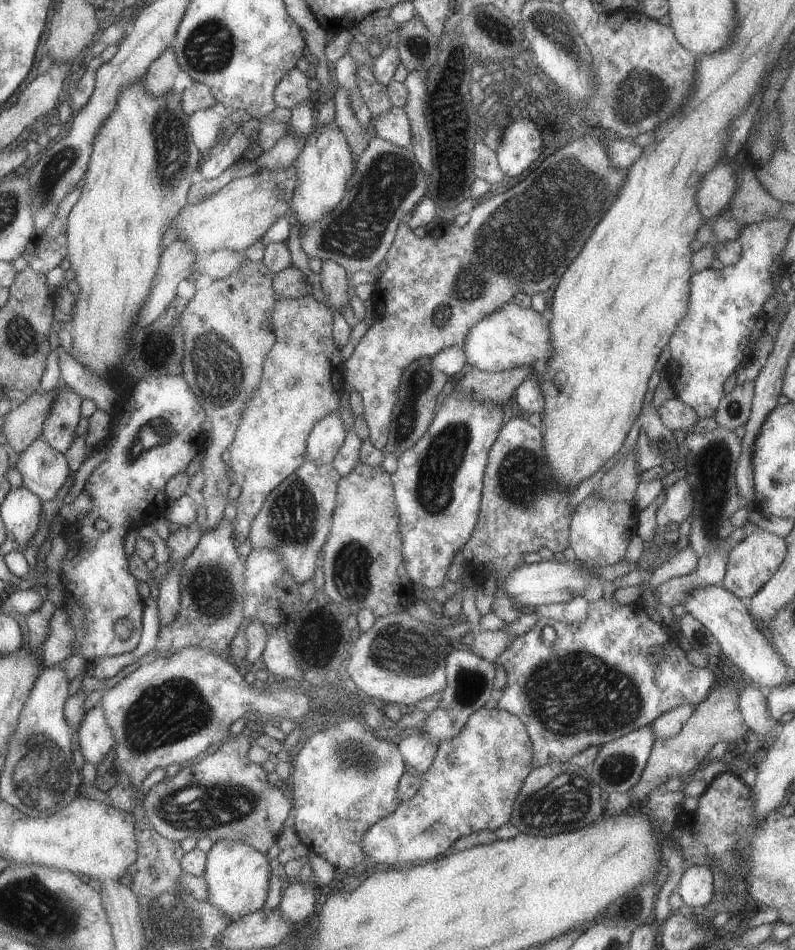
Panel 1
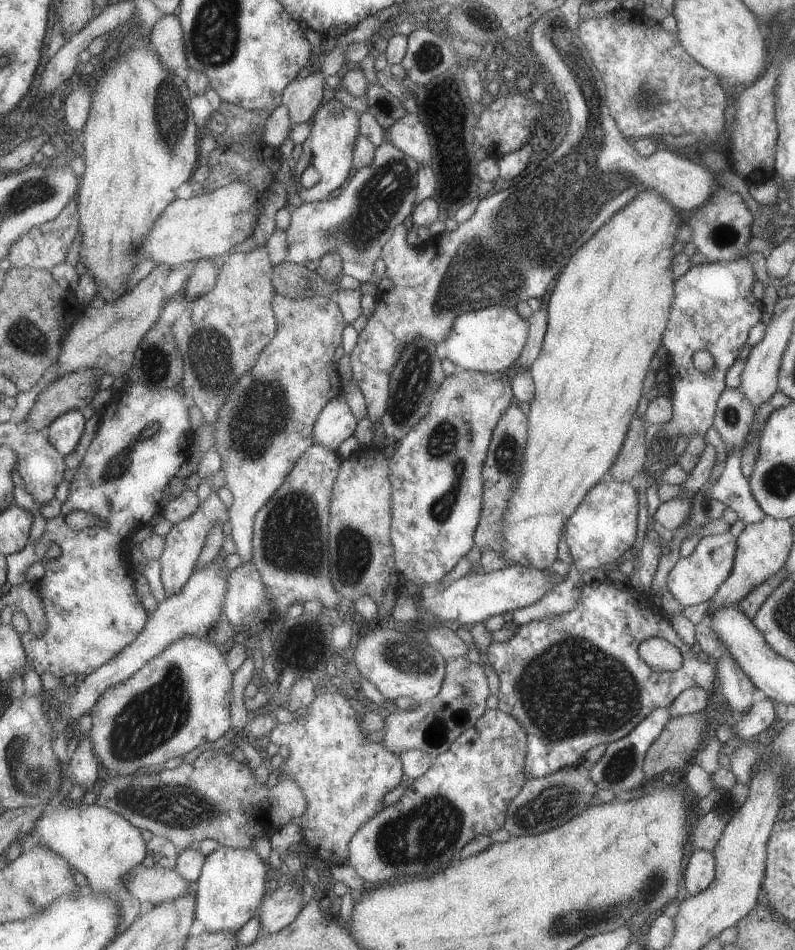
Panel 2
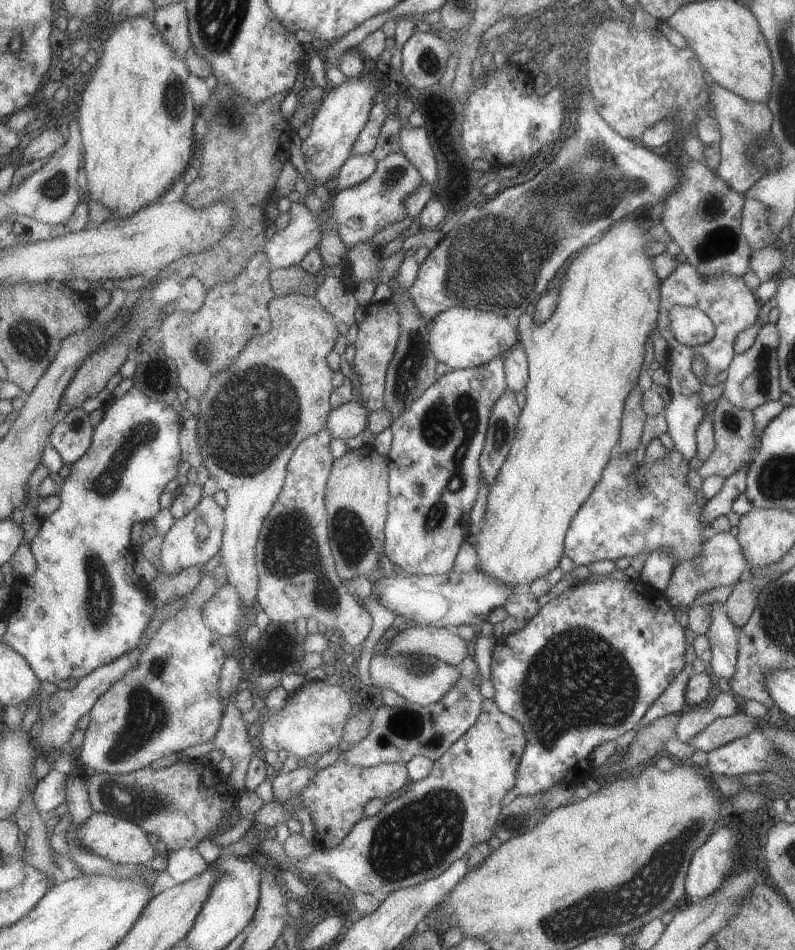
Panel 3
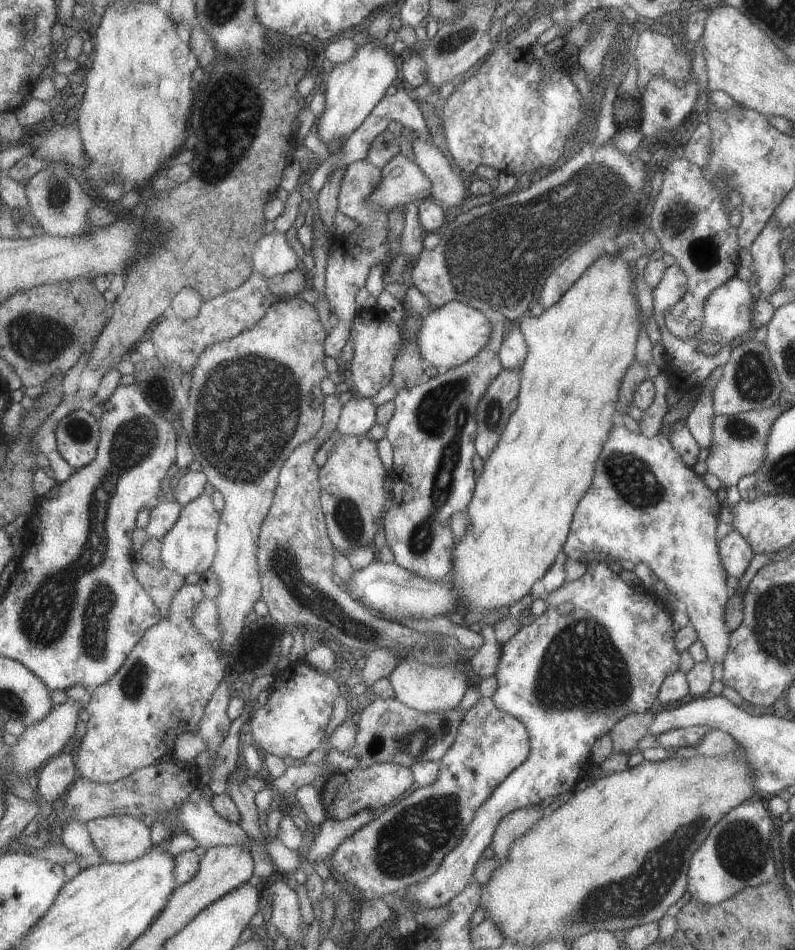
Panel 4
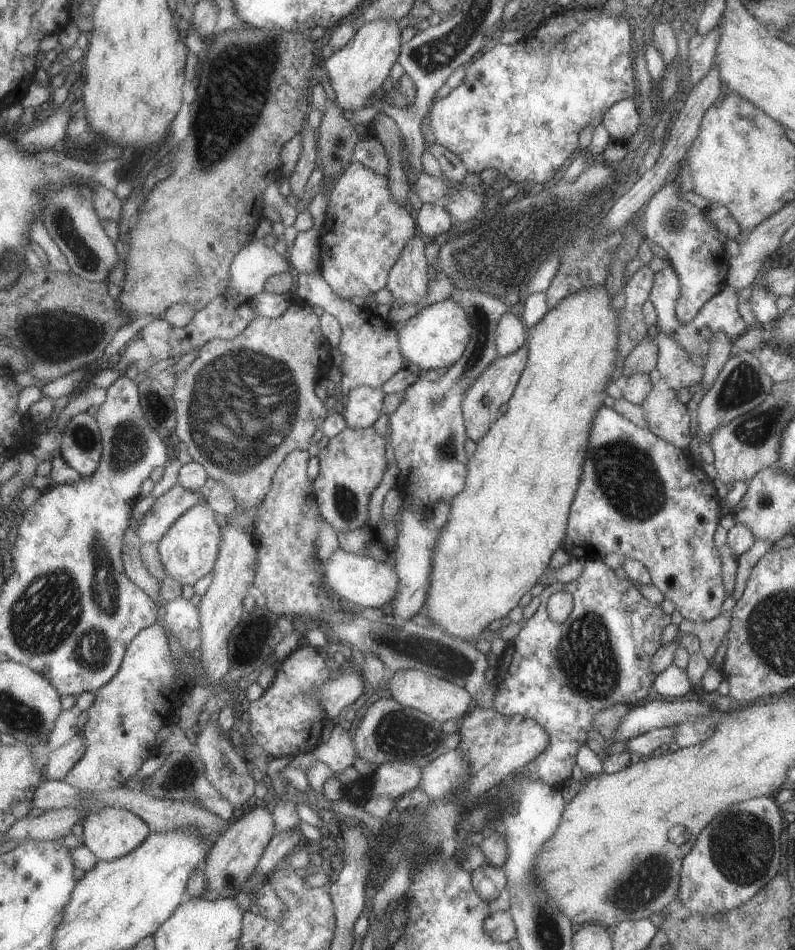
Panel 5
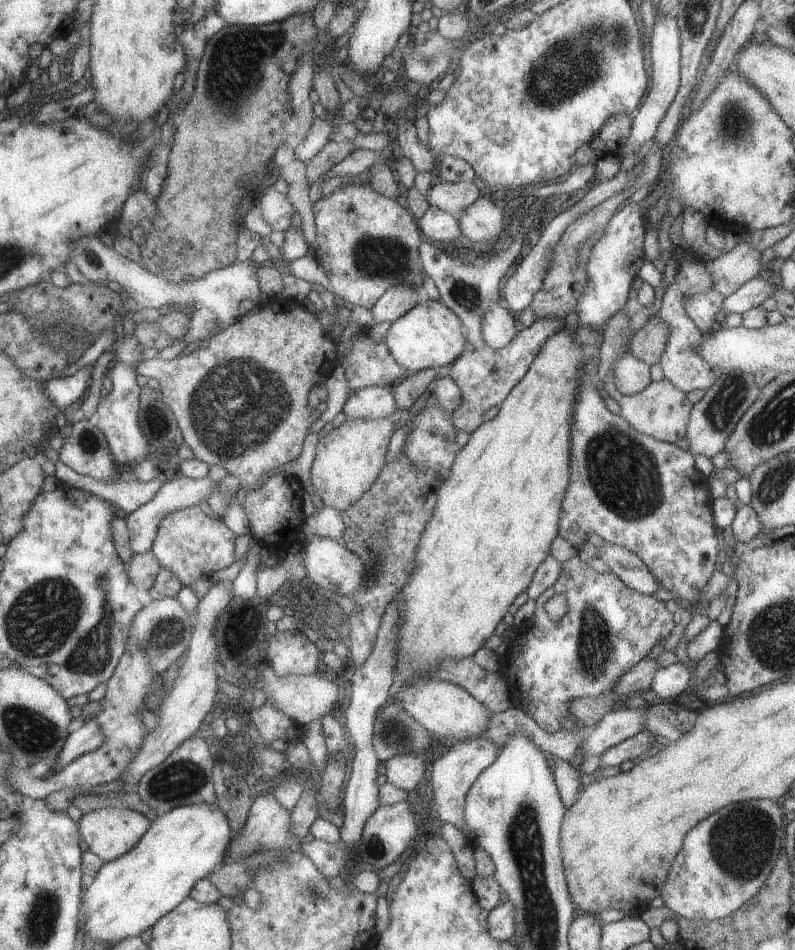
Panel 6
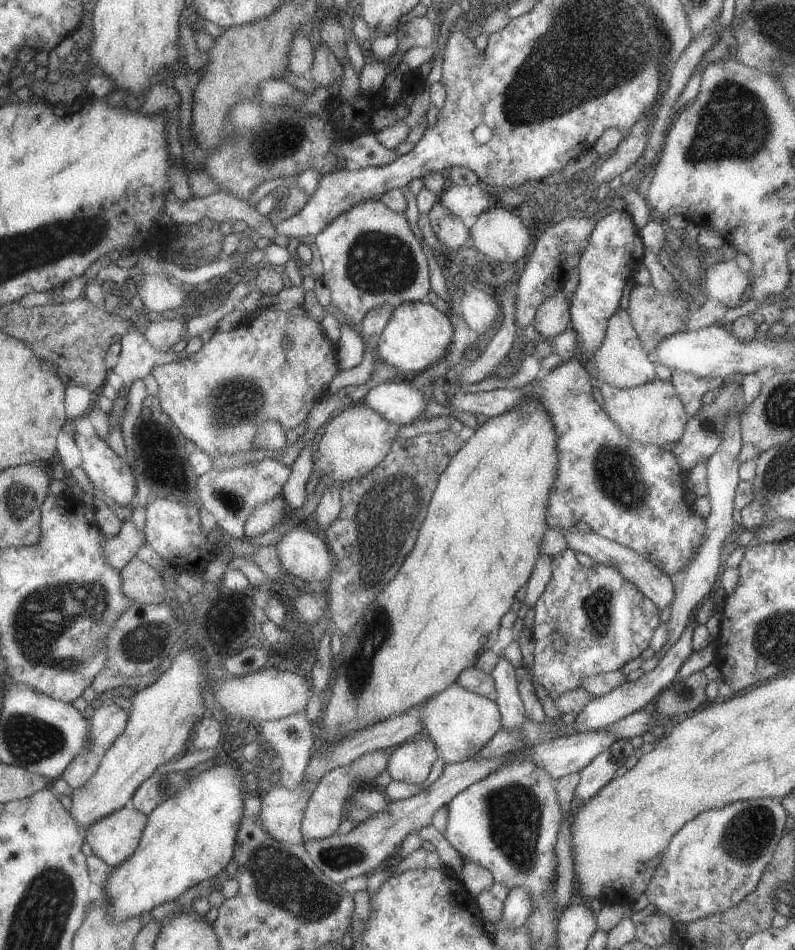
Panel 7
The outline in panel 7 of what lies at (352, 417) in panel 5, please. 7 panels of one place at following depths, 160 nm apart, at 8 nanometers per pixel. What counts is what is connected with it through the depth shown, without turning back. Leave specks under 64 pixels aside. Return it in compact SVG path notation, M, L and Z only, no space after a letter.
M402 378L395 381L385 381L370 388L364 394L362 404L380 414L387 422L392 422L399 427L413 422L425 410L426 406L420 388L411 386L411 382Z

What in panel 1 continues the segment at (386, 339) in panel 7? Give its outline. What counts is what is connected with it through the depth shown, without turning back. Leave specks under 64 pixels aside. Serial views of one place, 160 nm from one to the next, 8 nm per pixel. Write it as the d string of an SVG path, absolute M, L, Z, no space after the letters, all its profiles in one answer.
M512 302L505 303L489 316L476 322L468 330L461 346L467 367L492 373L527 368L531 374L535 374L552 352L548 323L541 322L541 315L531 307L521 308Z

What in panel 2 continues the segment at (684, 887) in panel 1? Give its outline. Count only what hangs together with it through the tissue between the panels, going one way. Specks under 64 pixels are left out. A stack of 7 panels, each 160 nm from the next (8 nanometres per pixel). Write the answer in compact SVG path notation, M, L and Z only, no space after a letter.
M694 850L685 866L684 887L690 896L706 889L714 877L713 853Z

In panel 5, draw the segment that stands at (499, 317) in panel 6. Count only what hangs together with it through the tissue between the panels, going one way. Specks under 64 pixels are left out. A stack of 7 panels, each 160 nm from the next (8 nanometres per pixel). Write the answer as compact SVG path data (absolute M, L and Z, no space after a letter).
M515 311L505 313L495 329L496 351L499 357L507 356L524 346L527 328Z

